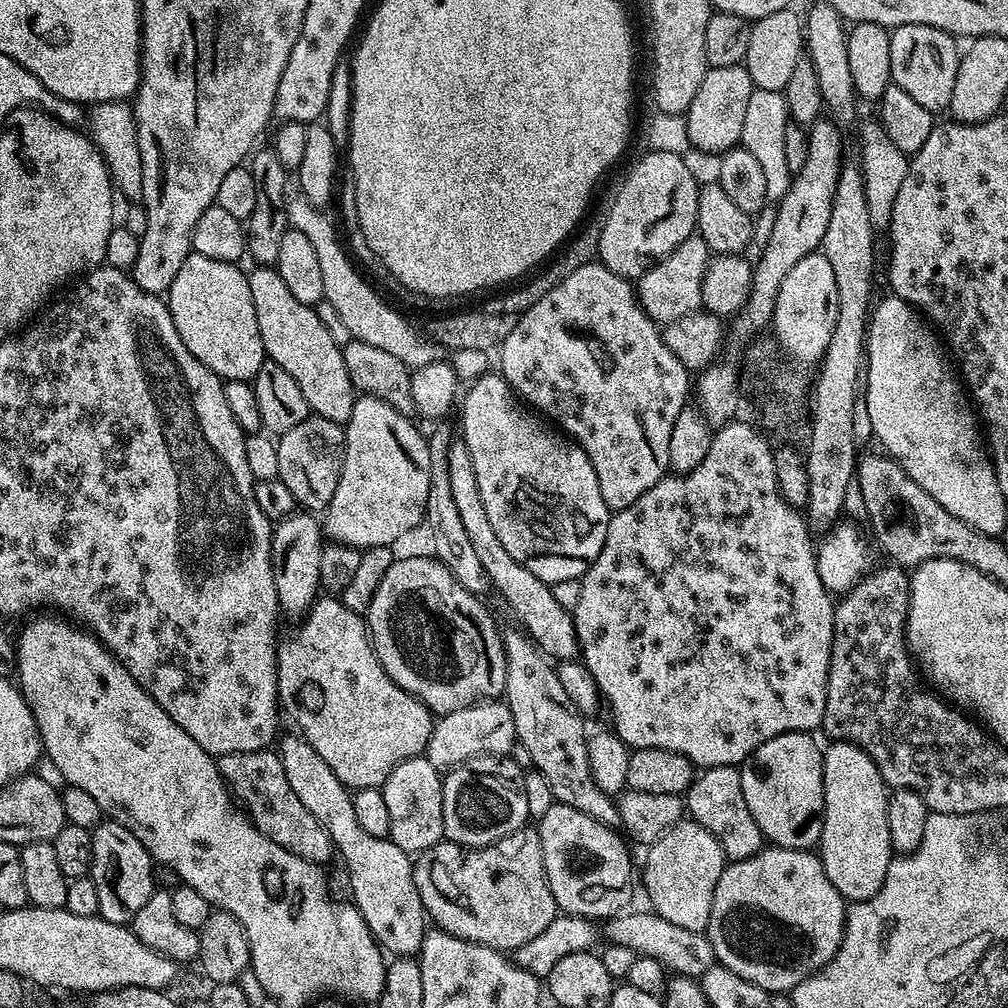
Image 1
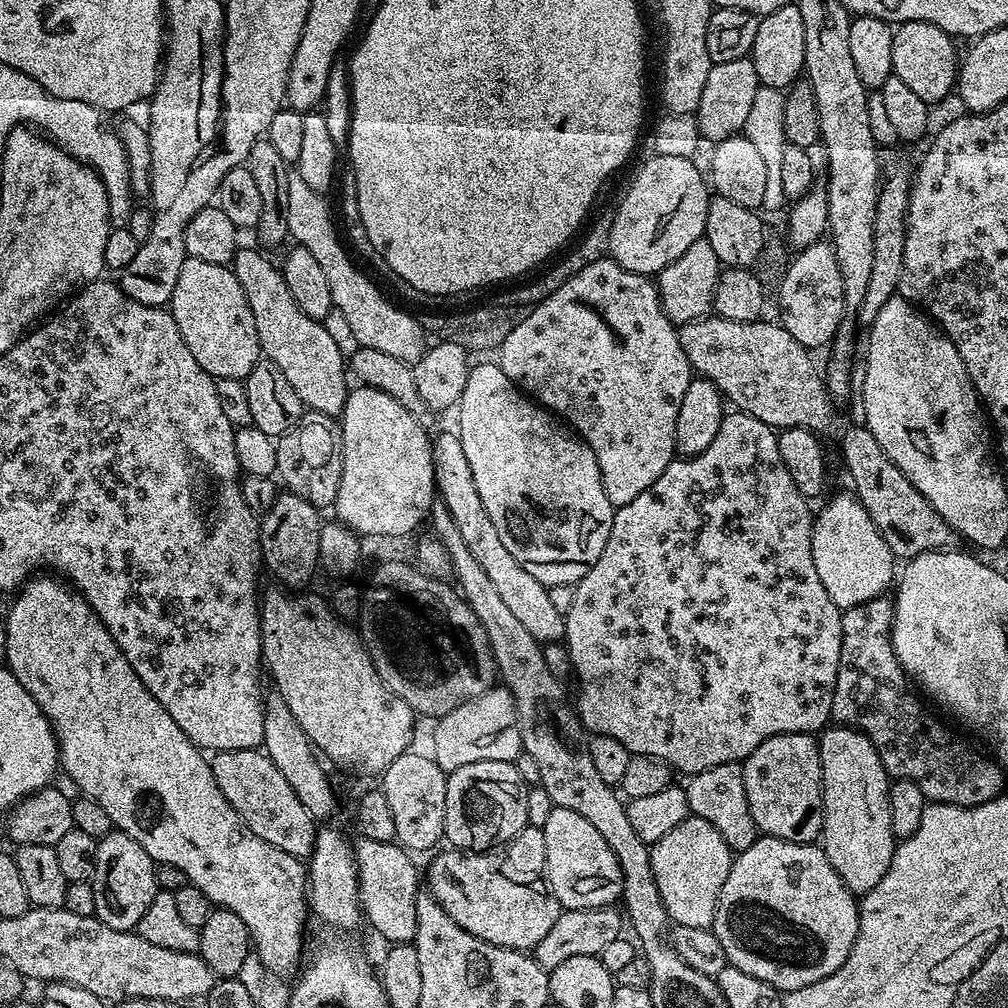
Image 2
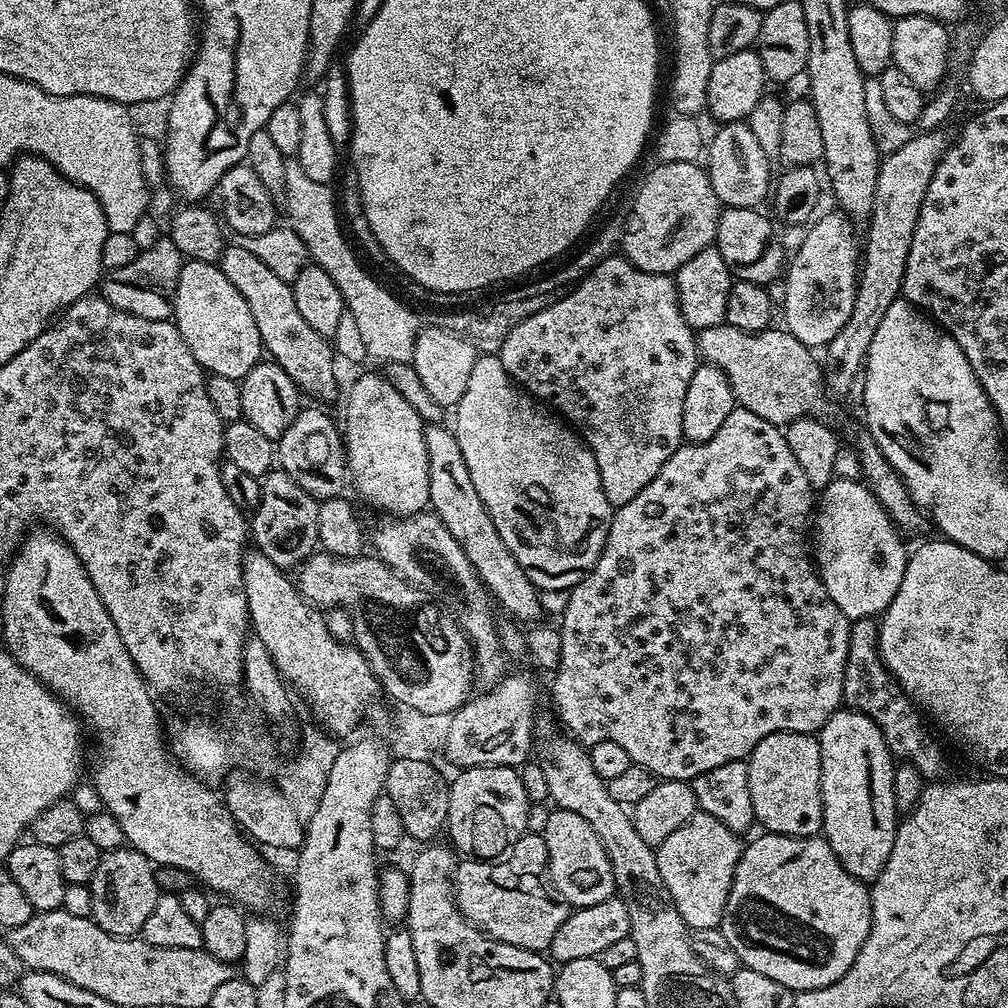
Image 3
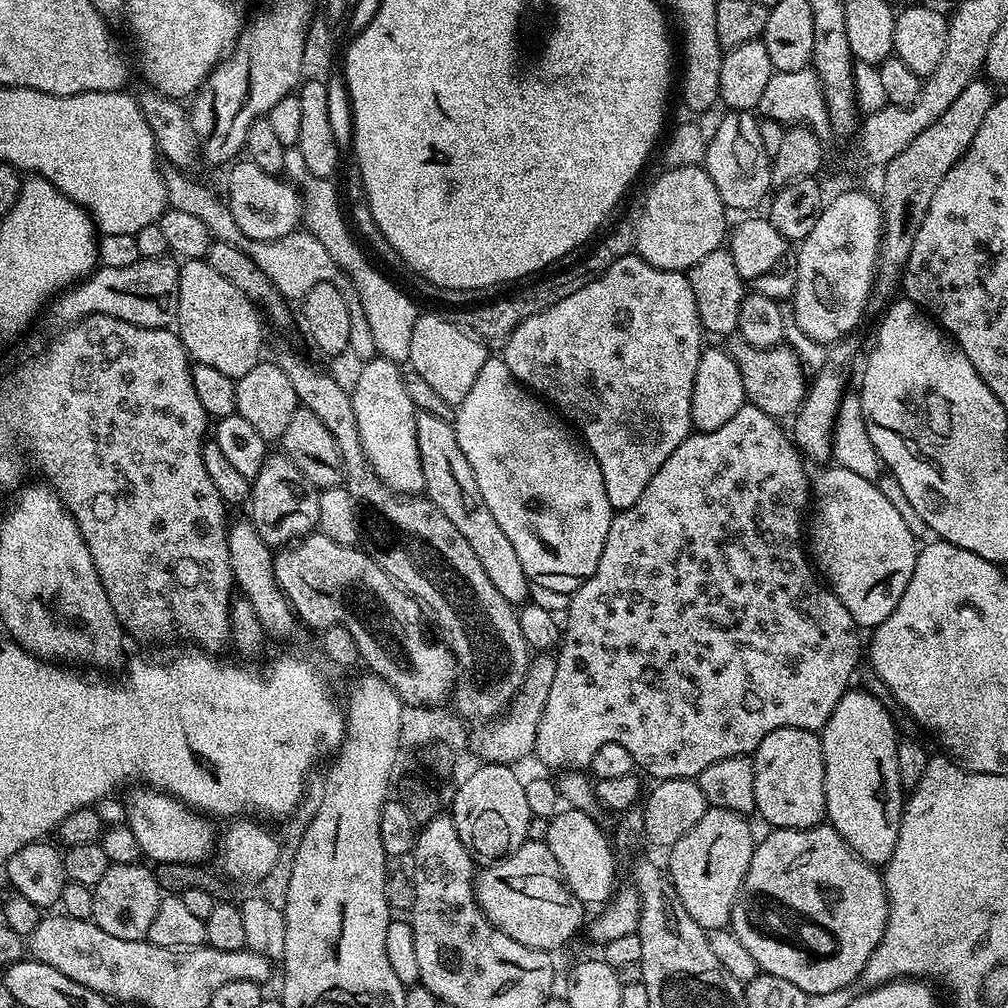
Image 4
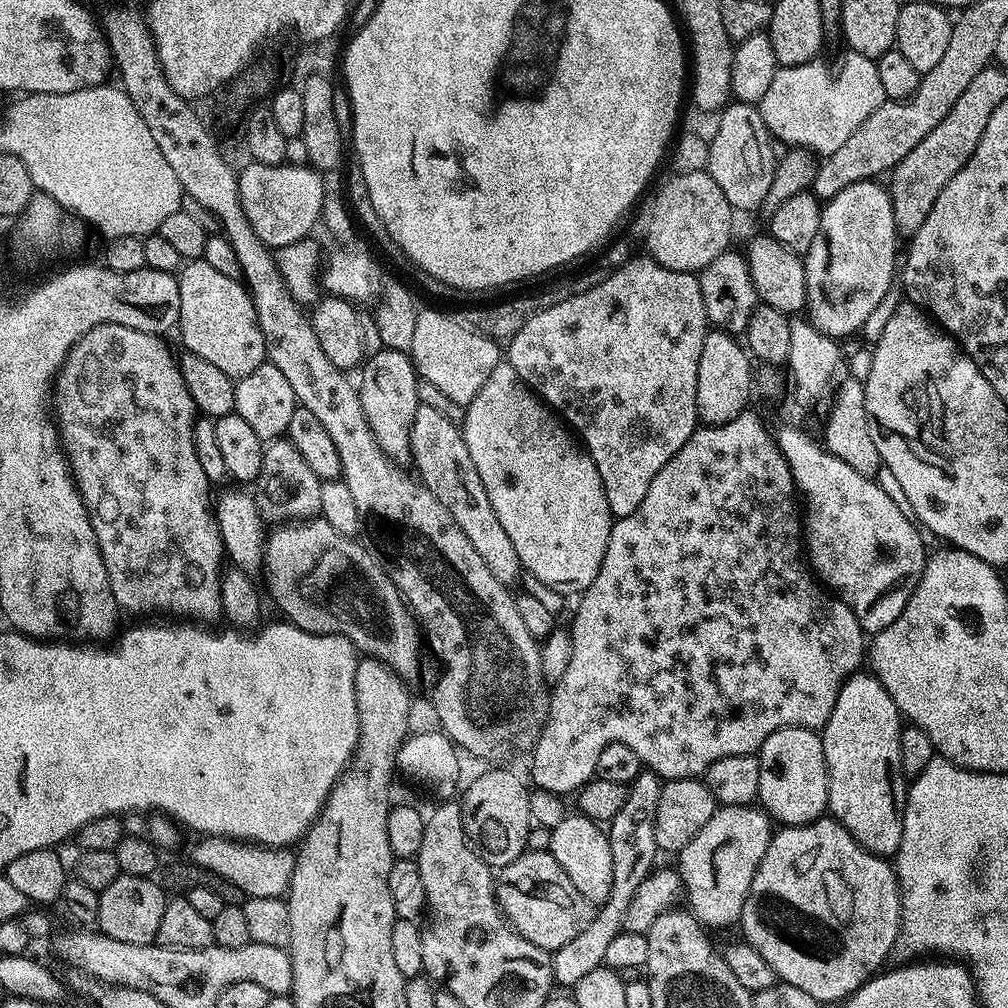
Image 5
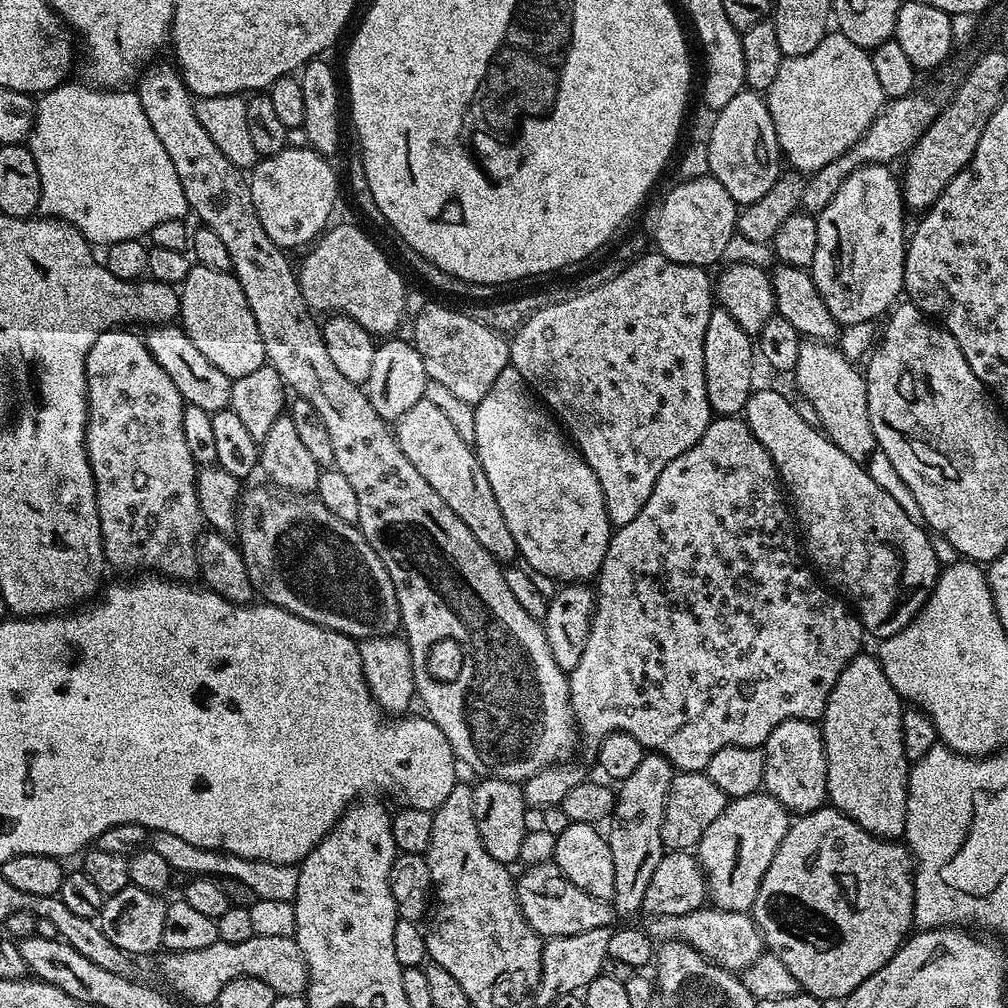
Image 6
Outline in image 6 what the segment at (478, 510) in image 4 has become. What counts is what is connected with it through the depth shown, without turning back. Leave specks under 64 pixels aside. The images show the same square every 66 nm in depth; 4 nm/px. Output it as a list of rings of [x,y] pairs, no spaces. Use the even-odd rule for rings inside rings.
[[[419,400],[395,421],[394,435],[402,454],[410,458],[414,470],[434,486],[438,498],[466,522],[470,534],[478,538],[478,543],[496,559],[497,562],[515,561],[518,553],[514,534],[506,527],[506,518],[502,518],[502,510],[498,510],[498,498],[494,498],[494,490],[490,490],[490,481],[476,457],[475,447],[466,442],[458,434],[454,422],[434,406],[429,400]]]

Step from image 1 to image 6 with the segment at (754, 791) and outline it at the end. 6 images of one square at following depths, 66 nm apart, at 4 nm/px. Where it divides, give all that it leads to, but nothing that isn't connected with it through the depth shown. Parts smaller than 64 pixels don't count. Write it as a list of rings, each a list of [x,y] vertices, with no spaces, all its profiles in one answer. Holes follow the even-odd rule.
[[[783,720],[762,747],[763,791],[773,796],[792,814],[803,814],[825,807],[828,800],[828,759],[824,753],[824,733],[813,721]]]

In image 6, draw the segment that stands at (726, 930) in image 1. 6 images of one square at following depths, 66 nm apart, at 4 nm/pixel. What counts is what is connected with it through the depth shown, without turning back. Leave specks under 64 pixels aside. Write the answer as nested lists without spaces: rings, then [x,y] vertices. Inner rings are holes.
[[[831,806],[816,808],[812,812],[797,815],[789,823],[786,838],[782,838],[782,846],[778,846],[774,859],[770,861],[770,866],[762,878],[762,886],[758,886],[758,894],[754,898],[750,914],[762,934],[765,949],[773,952],[778,958],[782,958],[786,970],[790,970],[790,974],[794,974],[794,978],[807,995],[815,996],[821,1002],[827,1002],[827,1000],[840,1002],[848,997],[855,988],[862,986],[862,982],[866,982],[866,978],[870,978],[878,970],[882,970],[882,966],[886,966],[890,962],[890,958],[894,958],[894,954],[909,935],[916,914],[913,875],[912,853],[903,843],[896,840],[884,840],[881,836],[875,836],[862,830],[862,826],[858,826],[858,822],[854,822],[846,813],[839,812],[837,808]]]

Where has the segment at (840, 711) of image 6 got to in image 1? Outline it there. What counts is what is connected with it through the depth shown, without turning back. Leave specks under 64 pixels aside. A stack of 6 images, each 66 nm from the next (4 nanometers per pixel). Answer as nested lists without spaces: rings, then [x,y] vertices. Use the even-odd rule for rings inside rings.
[[[844,740],[829,743],[824,753],[824,825],[818,845],[818,855],[826,870],[826,878],[844,896],[845,901],[855,902],[869,900],[882,890],[882,882],[886,878],[886,870],[894,858],[890,842],[890,826],[886,822],[888,797],[890,789],[884,783],[882,774],[878,774],[878,766],[866,750],[856,744],[847,744]]]

